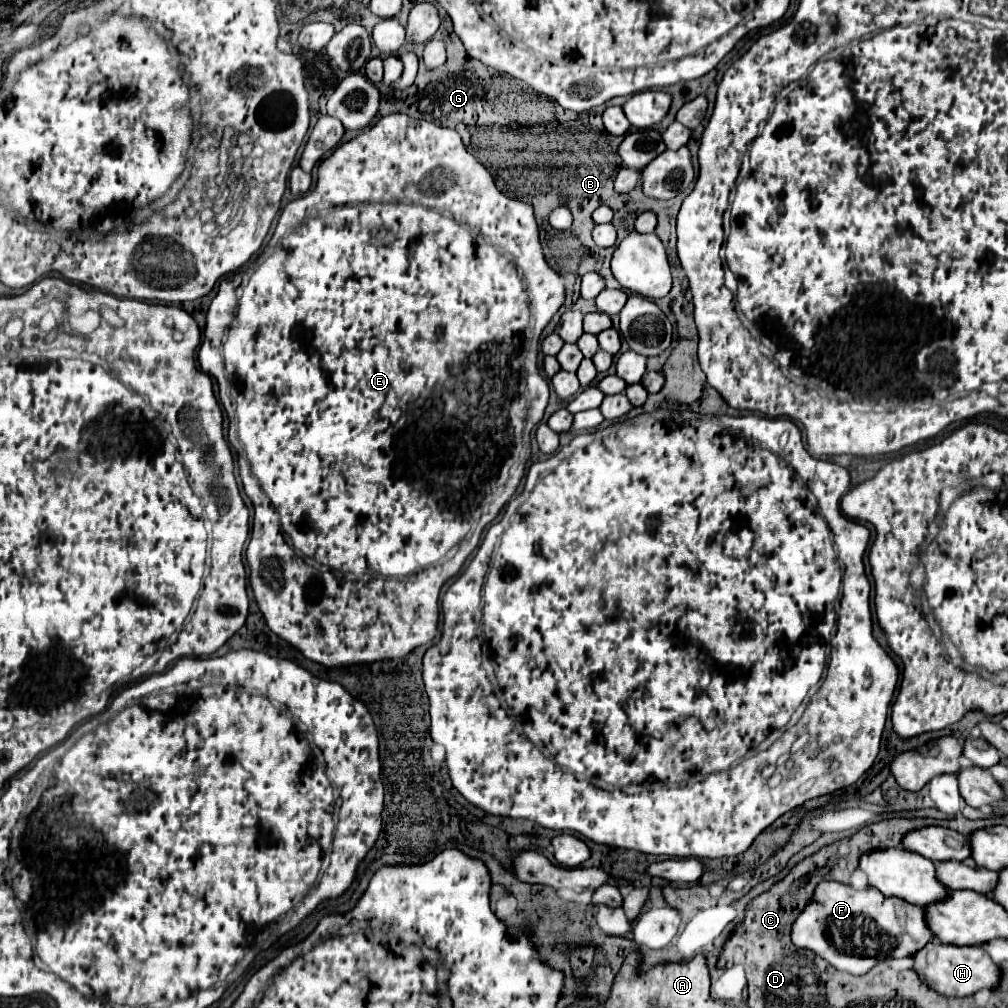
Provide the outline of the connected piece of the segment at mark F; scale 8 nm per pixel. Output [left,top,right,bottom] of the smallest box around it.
[792,881,932,975]

